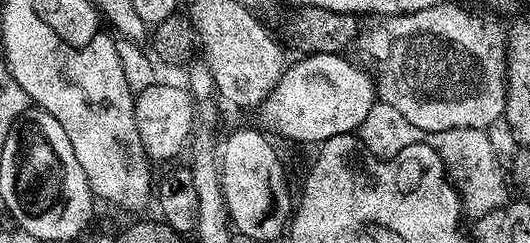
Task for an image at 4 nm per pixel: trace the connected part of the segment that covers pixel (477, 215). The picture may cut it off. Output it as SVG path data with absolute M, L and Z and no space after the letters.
M376 102L366 115L358 132L358 138L372 155L380 159L392 159L412 144L424 143L436 149L446 160L449 174L461 197L463 214L471 220L480 219L502 208L510 201L504 175L498 165L489 132L478 127L424 131L406 120L392 105Z

